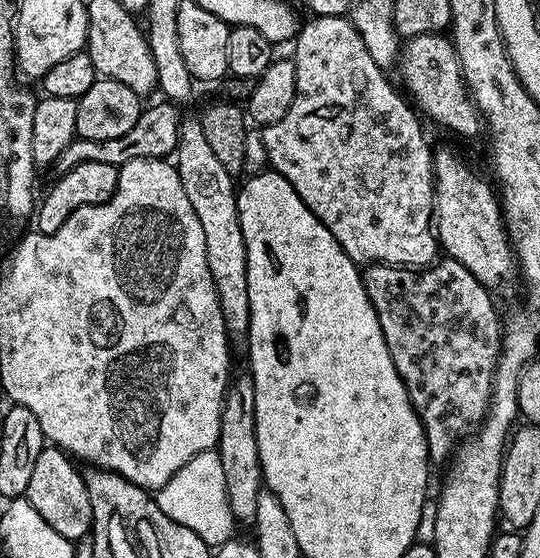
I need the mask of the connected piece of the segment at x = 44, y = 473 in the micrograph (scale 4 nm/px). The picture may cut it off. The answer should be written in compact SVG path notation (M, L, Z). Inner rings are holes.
M52 445L43 447L36 458L33 482L27 485L24 498L55 529L56 533L72 541L81 541L92 532L93 514L91 513L91 497L83 481L75 473L70 456L56 451Z

